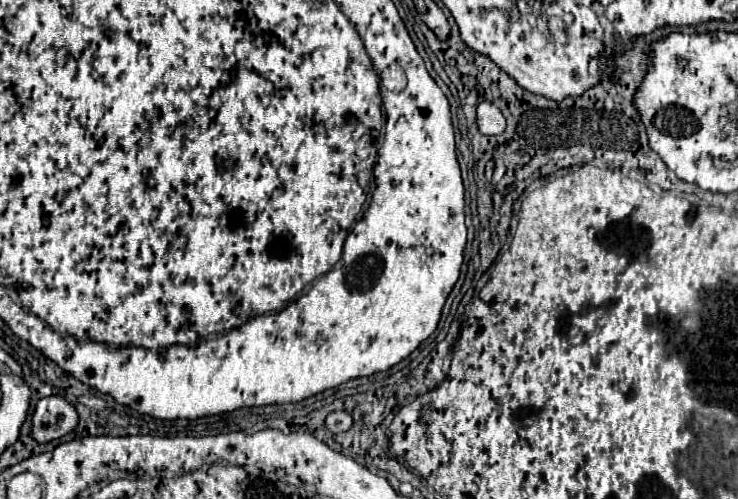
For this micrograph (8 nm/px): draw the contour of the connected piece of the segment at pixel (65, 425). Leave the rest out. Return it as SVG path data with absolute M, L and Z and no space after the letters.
M52 395L36 403L32 417L32 435L38 443L48 443L64 437L78 425L78 413L64 397Z

